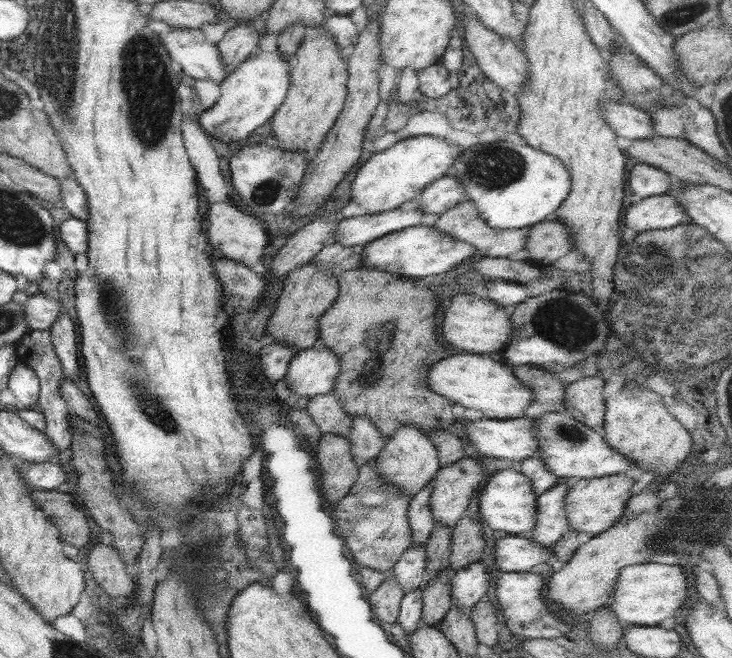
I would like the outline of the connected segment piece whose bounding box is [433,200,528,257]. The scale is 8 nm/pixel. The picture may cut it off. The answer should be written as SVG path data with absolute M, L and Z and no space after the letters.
M469 200L459 202L453 208L449 208L449 210L440 214L434 222L433 228L440 230L440 232L445 233L450 238L454 238L458 242L473 246L481 257L507 257L515 252L524 250L528 233L528 228L517 228L516 230L496 230L495 228L490 228L479 217L475 205Z

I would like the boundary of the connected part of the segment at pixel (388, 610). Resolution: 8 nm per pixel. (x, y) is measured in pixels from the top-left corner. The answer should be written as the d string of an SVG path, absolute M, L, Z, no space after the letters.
M391 569L384 572L385 579L377 586L377 589L367 595L367 602L371 606L371 612L377 622L387 628L396 622L399 603L403 597L403 591L399 584L395 583Z

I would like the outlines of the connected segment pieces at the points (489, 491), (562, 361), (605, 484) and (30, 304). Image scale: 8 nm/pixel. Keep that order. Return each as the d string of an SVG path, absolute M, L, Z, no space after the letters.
M503 469L495 471L486 480L478 497L478 509L481 522L491 530L506 532L507 535L527 535L535 522L535 493L531 481L521 471Z
M489 280L487 297L503 310L509 311L511 336L501 350L501 361L506 368L533 366L555 374L573 367L590 354L603 350L605 338L611 334L605 315L592 298L574 293L568 288L551 290L528 298L522 284L502 280Z
M609 475L581 479L568 484L565 498L563 498L563 509L567 518L567 528L587 534L598 535L607 530L613 523L624 514L625 502L631 496L633 479L627 476Z
M36 294L21 302L27 330L47 330L51 322L59 317L62 305L49 300L45 295Z

